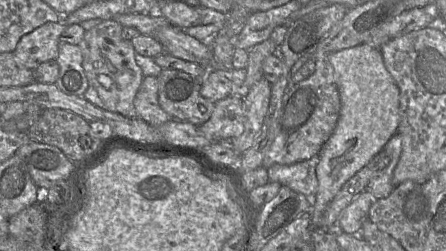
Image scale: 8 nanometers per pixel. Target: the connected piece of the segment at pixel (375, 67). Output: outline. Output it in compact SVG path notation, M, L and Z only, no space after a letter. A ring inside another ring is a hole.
M361 44L332 52L329 60L340 95L340 112L331 136L318 154L318 189L310 208L314 229L320 229L320 219L342 186L383 150L399 125L400 92L384 65L380 50Z

